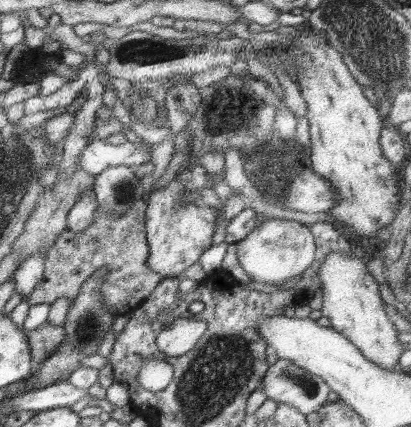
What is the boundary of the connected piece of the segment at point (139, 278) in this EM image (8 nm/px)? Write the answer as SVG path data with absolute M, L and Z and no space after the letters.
M146 200L135 202L124 214L104 212L99 206L95 210L95 221L82 232L65 229L47 250L44 270L40 282L26 298L32 304L54 304L56 299L68 297L71 304L87 281L102 267L108 267L108 274L99 290L99 297L105 300L109 309L118 316L130 314L162 281L161 276L147 264L149 248L146 240Z

